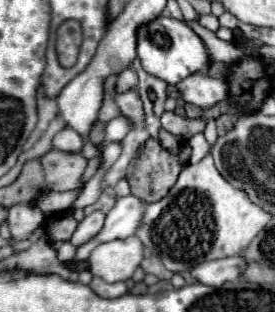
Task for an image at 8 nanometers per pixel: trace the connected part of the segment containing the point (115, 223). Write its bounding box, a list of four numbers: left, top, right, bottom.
[75,195,147,261]

